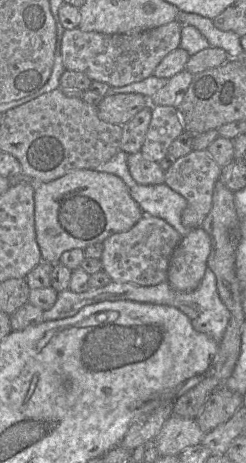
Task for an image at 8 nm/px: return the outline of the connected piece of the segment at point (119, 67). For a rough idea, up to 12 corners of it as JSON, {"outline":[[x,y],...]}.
{"outline":[[182,25],[65,29],[66,70],[122,87],[153,75]]}

